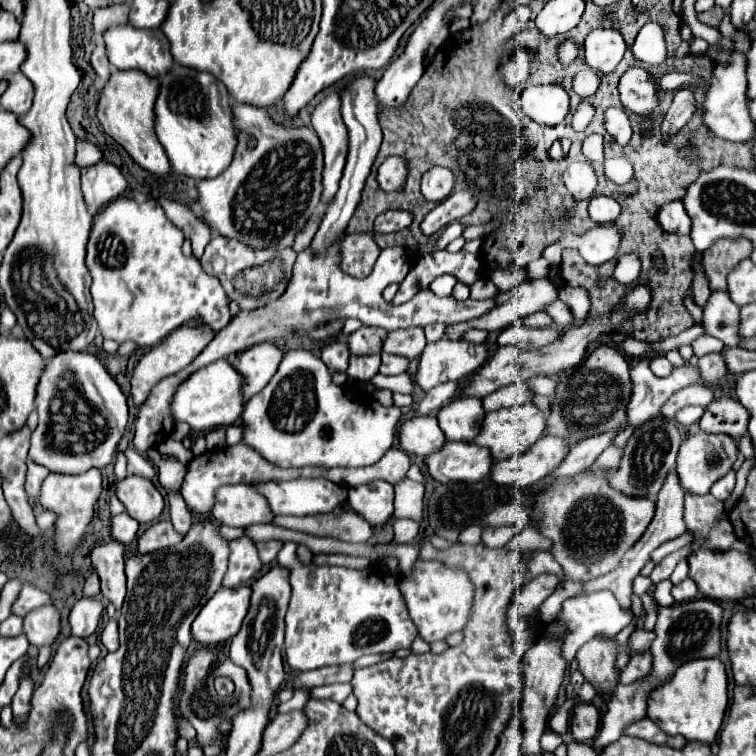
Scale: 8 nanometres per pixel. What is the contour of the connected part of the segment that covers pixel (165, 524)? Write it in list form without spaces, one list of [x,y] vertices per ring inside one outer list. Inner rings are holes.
[[[158,519],[144,533],[138,535],[136,551],[138,553],[152,553],[152,551],[158,551],[164,547],[178,545],[180,541],[182,541],[182,535],[174,531],[170,519]]]

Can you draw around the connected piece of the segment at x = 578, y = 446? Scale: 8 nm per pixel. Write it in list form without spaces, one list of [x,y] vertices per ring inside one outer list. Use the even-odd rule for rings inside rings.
[[[618,429],[616,433],[602,433],[602,435],[596,435],[596,437],[586,437],[586,439],[578,441],[578,443],[574,443],[572,449],[570,449],[570,455],[568,455],[568,457],[562,461],[562,465],[552,473],[552,477],[554,477],[554,479],[558,479],[558,477],[572,477],[572,475],[580,473],[582,469],[590,467],[590,465],[596,461],[596,457],[598,457],[606,447],[610,447],[610,445],[614,443],[614,439],[616,439],[616,435],[618,435],[620,431],[622,431],[622,429]]]

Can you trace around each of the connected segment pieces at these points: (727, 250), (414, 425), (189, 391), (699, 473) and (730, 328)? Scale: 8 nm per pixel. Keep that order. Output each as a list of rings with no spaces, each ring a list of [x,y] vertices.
[[[724,239],[712,245],[702,253],[704,257],[704,271],[710,281],[710,289],[726,289],[728,273],[740,263],[742,259],[750,257],[752,243],[748,239]]]
[[[436,415],[406,419],[400,427],[400,447],[408,455],[416,455],[424,459],[436,453],[438,449],[442,449],[444,443],[446,439],[436,421]]]
[[[220,359],[196,373],[192,373],[176,391],[172,399],[172,415],[176,421],[186,421],[196,431],[210,431],[236,423],[244,409],[244,377],[226,361]]]
[[[698,431],[696,435],[688,437],[678,451],[678,463],[676,463],[676,471],[680,477],[680,483],[686,491],[690,493],[698,493],[704,495],[710,491],[710,487],[714,485],[714,481],[718,481],[720,477],[724,477],[734,461],[738,457],[738,445],[732,437],[726,437],[724,433],[704,433]]]
[[[712,291],[704,309],[702,309],[704,333],[718,337],[726,347],[738,345],[738,307],[732,305],[728,291]]]

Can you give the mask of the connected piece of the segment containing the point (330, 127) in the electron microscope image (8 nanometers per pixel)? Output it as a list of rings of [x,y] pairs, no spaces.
[[[326,93],[312,111],[312,127],[324,147],[324,193],[322,203],[336,195],[342,177],[344,161],[348,157],[348,127],[340,113],[338,93]]]

